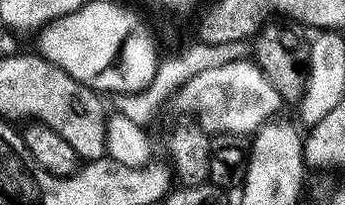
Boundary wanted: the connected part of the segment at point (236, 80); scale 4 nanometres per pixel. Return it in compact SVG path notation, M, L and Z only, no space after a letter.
M249 58L198 73L179 88L177 101L190 114L187 116L211 136L249 136L284 107L284 100L272 89L268 77Z

